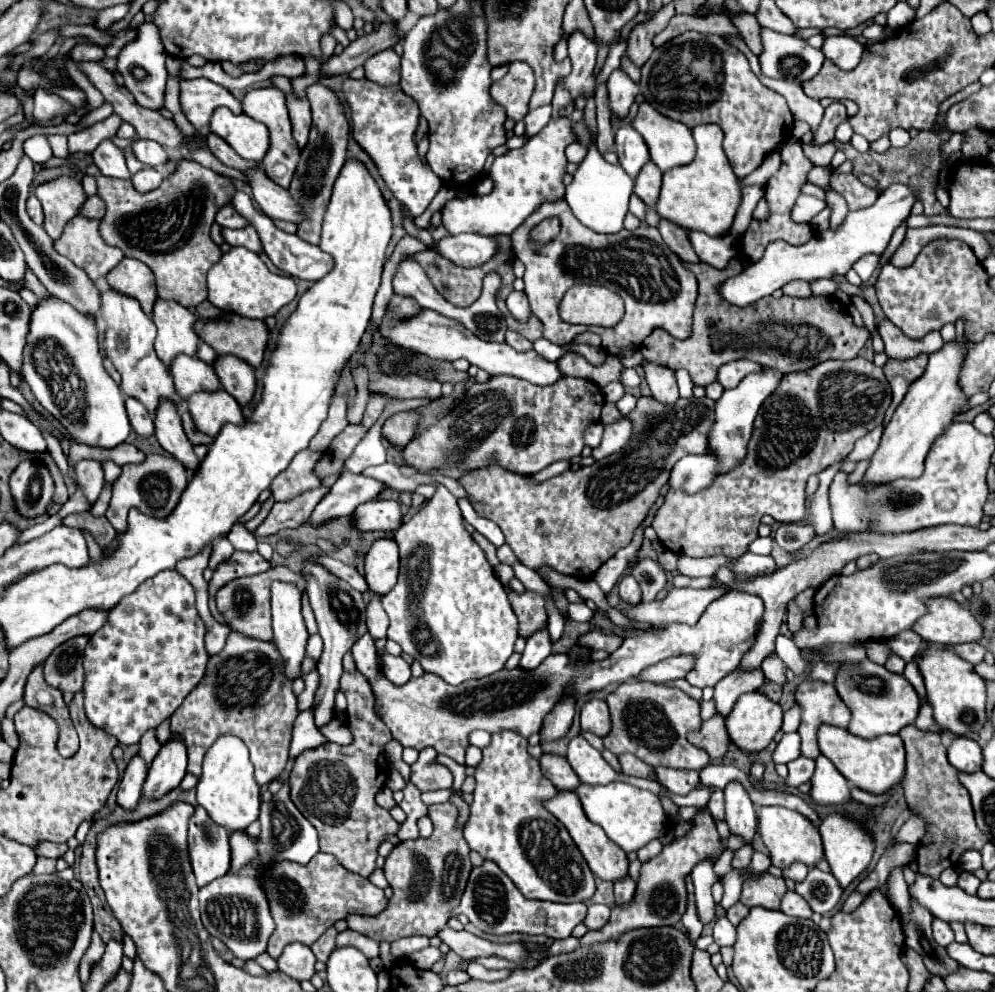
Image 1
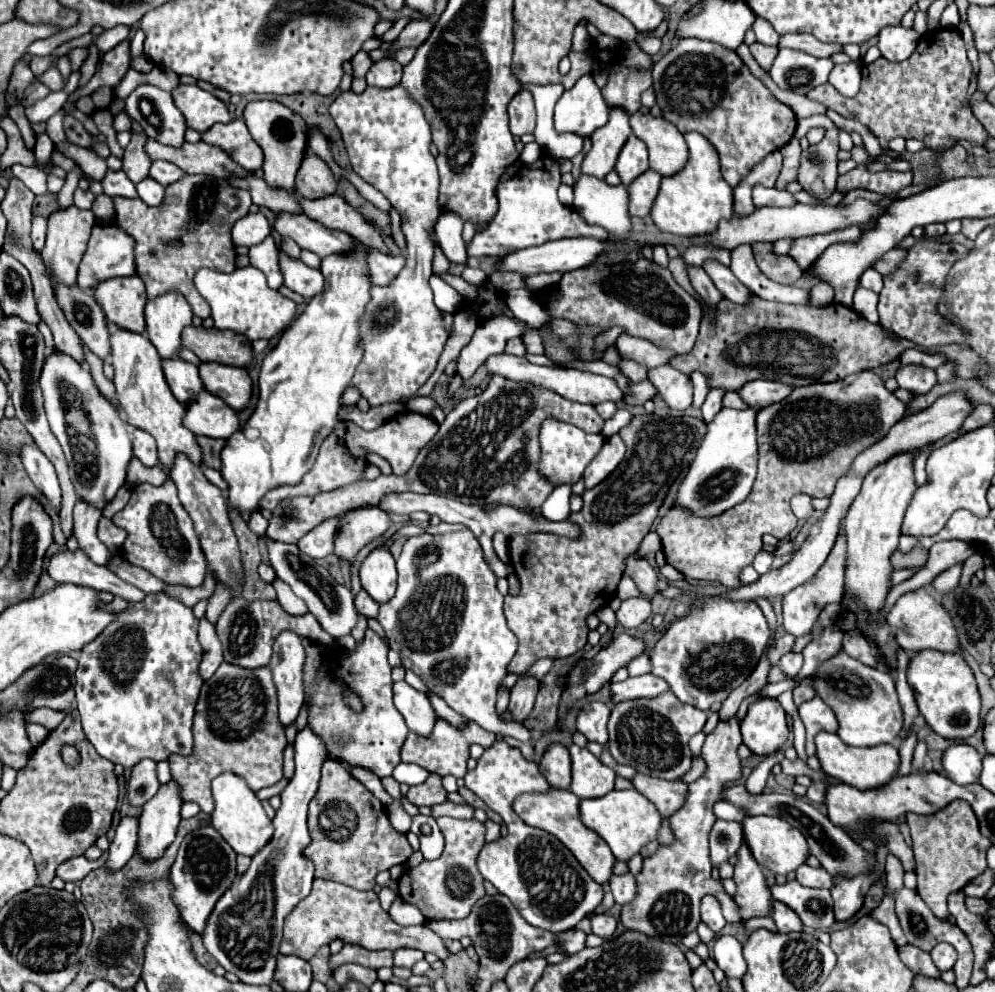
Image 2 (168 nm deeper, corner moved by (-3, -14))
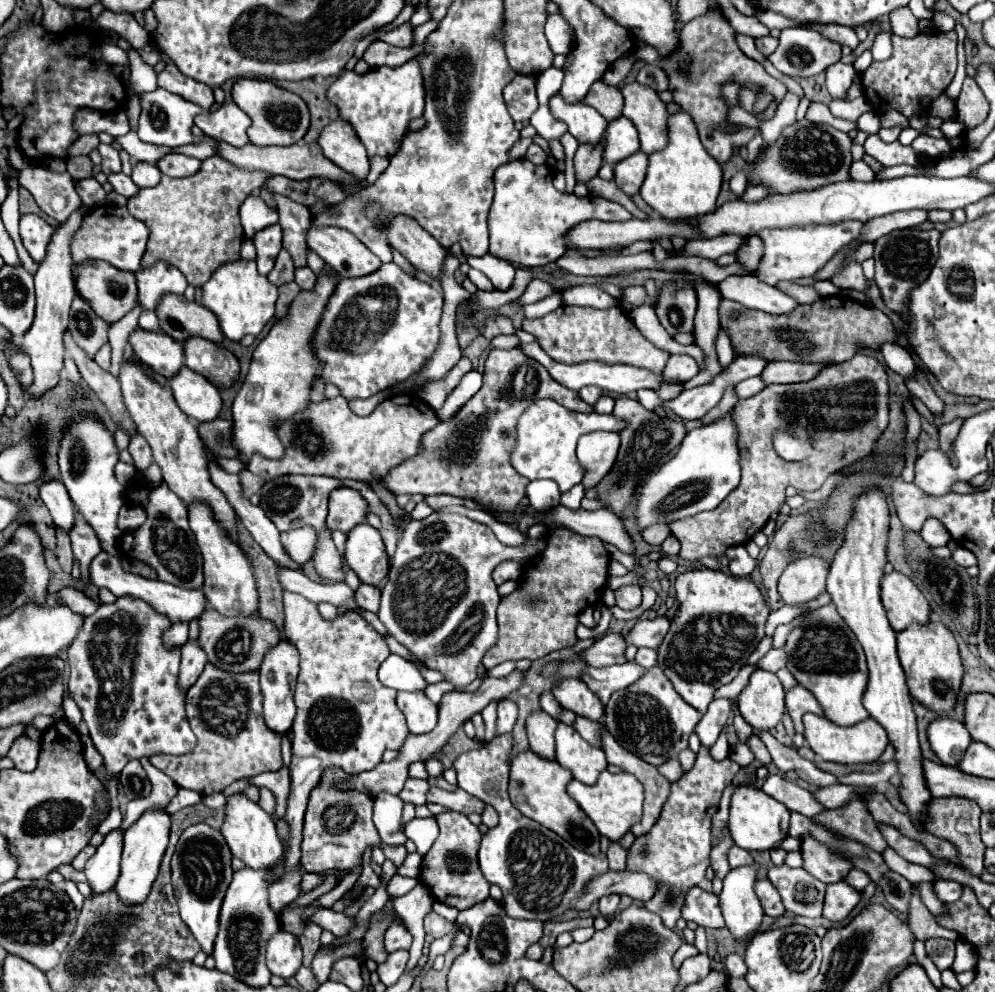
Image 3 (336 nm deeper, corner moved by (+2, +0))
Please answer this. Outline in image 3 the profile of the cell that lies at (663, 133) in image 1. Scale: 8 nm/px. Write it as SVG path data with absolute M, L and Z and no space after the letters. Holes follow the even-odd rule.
M638 82L622 86L624 116L632 120L640 134L640 150L646 154L658 152L668 144L668 112L658 94Z

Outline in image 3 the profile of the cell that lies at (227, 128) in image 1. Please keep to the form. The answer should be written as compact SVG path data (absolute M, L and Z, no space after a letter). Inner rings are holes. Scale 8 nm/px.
M226 102L216 110L208 110L208 112L198 114L194 118L194 124L206 136L228 142L236 148L242 148L244 144L250 142L248 134L246 134L248 126L250 126L250 118L234 102Z

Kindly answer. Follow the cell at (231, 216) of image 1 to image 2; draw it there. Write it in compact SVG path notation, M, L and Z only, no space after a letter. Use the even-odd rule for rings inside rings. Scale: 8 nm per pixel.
M251 212L243 216L233 226L233 244L237 246L253 246L263 242L271 234L269 220L261 212Z

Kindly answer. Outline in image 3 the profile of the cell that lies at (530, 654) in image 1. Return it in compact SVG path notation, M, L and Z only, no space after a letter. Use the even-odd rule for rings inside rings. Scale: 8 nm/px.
M508 698L500 700L500 704L498 704L498 734L510 732L516 718L518 718L516 704L512 704L512 700L508 700Z

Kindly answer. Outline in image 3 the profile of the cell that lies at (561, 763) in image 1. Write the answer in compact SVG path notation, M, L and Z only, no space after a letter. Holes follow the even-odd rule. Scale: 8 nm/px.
M546 712L532 714L526 720L530 750L538 754L540 758L554 760L556 758L556 738L554 738L556 728L558 728L558 722L552 716L548 716Z

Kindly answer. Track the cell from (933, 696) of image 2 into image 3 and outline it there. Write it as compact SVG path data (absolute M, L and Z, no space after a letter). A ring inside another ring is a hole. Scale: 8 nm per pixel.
M930 622L926 626L908 626L898 634L898 656L906 672L906 684L912 694L924 708L932 712L950 712L956 706L956 698L962 686L962 658L956 644L956 638L944 624Z

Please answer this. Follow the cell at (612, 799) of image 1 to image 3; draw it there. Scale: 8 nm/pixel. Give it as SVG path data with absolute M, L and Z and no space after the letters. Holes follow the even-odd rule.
M604 770L594 786L584 786L578 780L568 784L568 796L578 802L578 806L586 812L586 816L596 824L598 832L612 842L618 842L640 818L642 818L642 804L644 804L644 786L632 774L620 772L610 774Z

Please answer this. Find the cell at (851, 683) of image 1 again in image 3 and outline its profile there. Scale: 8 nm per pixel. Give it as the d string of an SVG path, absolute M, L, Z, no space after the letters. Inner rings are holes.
M832 602L818 610L812 610L810 620L804 622L802 628L792 630L784 650L788 654L786 668L806 690L816 696L816 700L820 700L820 706L828 720L836 722L838 726L852 726L870 718L868 710L862 704L864 688L868 684L866 658L854 632L840 618Z

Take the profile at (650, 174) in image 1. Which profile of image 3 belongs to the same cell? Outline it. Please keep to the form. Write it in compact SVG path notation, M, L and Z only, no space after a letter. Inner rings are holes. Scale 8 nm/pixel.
M636 152L614 166L614 182L624 194L634 196L640 192L646 168L648 168L648 156L644 152Z

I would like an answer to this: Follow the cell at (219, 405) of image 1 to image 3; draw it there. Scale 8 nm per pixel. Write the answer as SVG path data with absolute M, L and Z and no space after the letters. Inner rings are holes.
M182 368L172 380L170 388L174 392L174 400L180 410L196 424L216 420L222 410L222 398L216 386L208 382L198 372L190 368Z

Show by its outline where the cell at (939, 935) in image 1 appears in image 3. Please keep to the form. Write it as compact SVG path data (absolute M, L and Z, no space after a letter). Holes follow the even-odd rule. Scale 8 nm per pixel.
M932 938L926 942L926 952L938 970L946 970L954 962L954 942L944 938Z

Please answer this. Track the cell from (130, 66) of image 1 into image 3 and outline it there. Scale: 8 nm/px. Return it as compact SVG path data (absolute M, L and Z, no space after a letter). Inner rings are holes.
M156 88L152 92L142 92L142 94L138 94L138 98L140 98L140 106L142 106L142 114L140 114L140 122L138 122L138 136L142 142L152 142L152 144L170 146L170 148L192 144L194 136L192 136L190 128L192 128L194 116L198 116L202 112L200 106L196 106L168 90L162 90L162 88Z

